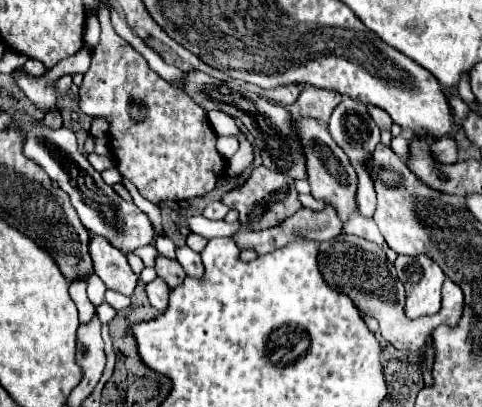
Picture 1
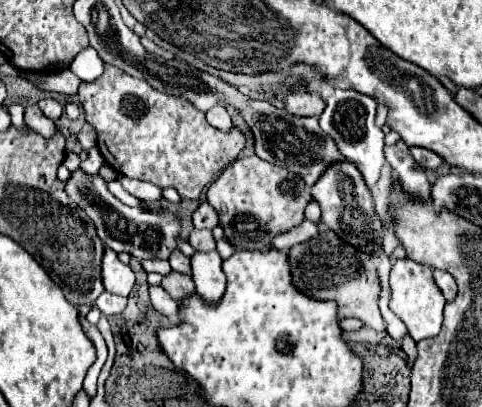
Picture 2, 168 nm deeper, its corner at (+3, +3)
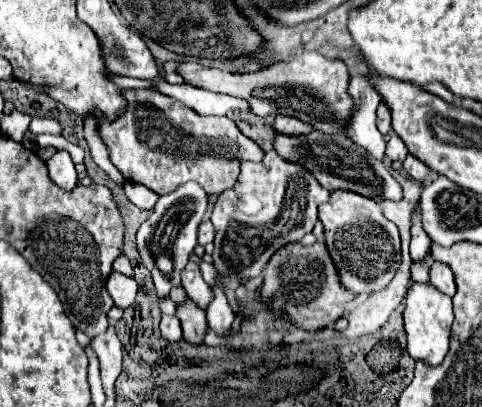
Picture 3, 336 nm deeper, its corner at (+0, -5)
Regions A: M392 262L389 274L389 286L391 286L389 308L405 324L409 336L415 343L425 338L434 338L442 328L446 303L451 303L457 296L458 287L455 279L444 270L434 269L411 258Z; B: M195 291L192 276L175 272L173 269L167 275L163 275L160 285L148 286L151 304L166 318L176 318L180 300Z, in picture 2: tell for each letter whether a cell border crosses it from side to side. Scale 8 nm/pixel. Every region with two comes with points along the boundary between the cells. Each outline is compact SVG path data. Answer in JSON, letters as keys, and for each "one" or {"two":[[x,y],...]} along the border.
{"A":{"two":[[434,269],[432,272],[433,280],[446,302]]},"B":{"two":[[159,285],[169,294],[177,303]]}}

